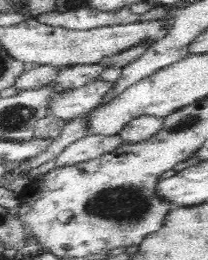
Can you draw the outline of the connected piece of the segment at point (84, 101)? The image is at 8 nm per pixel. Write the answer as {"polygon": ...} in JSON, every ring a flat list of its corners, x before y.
{"polygon":[[106,80,90,82,80,90,64,94,63,97,56,97,52,102,51,114,65,121,74,120,102,106,116,88,118,85,115,82,106,82]]}

